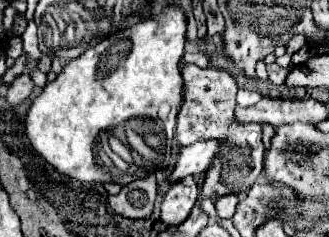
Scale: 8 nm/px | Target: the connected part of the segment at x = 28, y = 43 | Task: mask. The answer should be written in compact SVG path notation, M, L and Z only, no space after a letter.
M29 22L27 24L27 30L23 32L23 36L21 36L21 40L23 40L23 52L29 56L29 64L27 64L27 68L25 68L25 72L29 72L29 70L33 70L35 66L37 66L37 60L41 58L41 50L39 50L39 42L37 42L37 26L35 26L35 22Z

